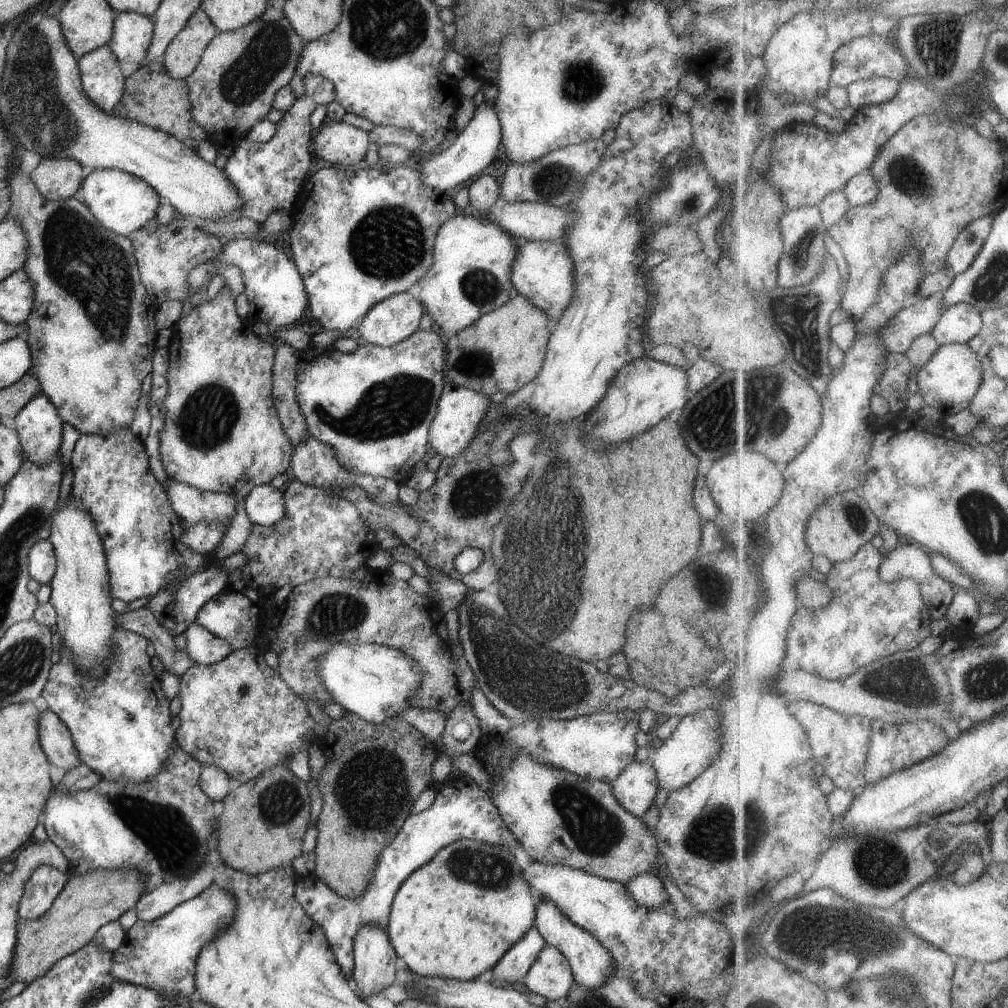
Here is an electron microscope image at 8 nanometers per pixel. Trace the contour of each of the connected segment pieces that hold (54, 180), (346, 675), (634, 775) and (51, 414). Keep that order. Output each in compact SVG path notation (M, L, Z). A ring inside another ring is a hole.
M42 158L29 177L45 199L59 201L73 197L81 188L82 167L72 159Z
M336 643L330 645L329 649L317 659L317 673L321 676L324 686L336 703L344 706L348 713L376 724L396 719L405 708L410 707L410 699L423 679L423 672L419 664L413 661L410 655L399 651L397 648L377 645L376 643L359 645Z
M632 761L610 785L620 806L639 819L652 808L659 788L656 771L650 761Z
M40 393L20 409L11 425L18 433L23 456L35 465L42 466L59 454L63 423L51 400Z

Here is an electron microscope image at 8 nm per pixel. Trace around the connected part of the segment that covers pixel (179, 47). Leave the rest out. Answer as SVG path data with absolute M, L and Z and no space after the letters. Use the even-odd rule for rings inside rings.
M198 7L188 19L185 27L172 39L166 47L162 65L173 79L185 79L190 76L200 62L202 53L210 44L210 41L218 34L217 28L212 24L204 9Z

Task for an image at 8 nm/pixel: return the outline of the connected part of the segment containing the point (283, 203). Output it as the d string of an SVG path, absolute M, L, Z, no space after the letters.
M307 74L303 78L305 92L291 109L285 110L281 122L277 122L277 131L266 143L257 143L242 139L228 157L227 179L245 200L243 206L233 218L246 216L255 222L263 223L270 213L287 210L292 213L296 198L303 188L303 182L318 162L312 150L314 129L310 124L310 114L318 106L327 106L335 100L335 86L322 75Z

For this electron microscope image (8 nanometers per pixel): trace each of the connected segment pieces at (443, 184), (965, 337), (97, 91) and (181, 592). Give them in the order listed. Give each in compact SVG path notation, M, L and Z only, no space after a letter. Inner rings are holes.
M485 101L477 106L469 124L460 132L451 146L438 150L423 161L423 185L438 191L455 192L472 176L486 169L494 160L501 142L501 122L494 103Z
M958 303L942 315L933 335L941 345L969 343L984 327L982 310L970 303Z
M102 45L81 56L77 63L88 98L104 112L112 112L123 97L126 82L112 49Z
M210 566L184 579L164 612L162 626L174 636L184 633L200 609L227 584L230 572Z

